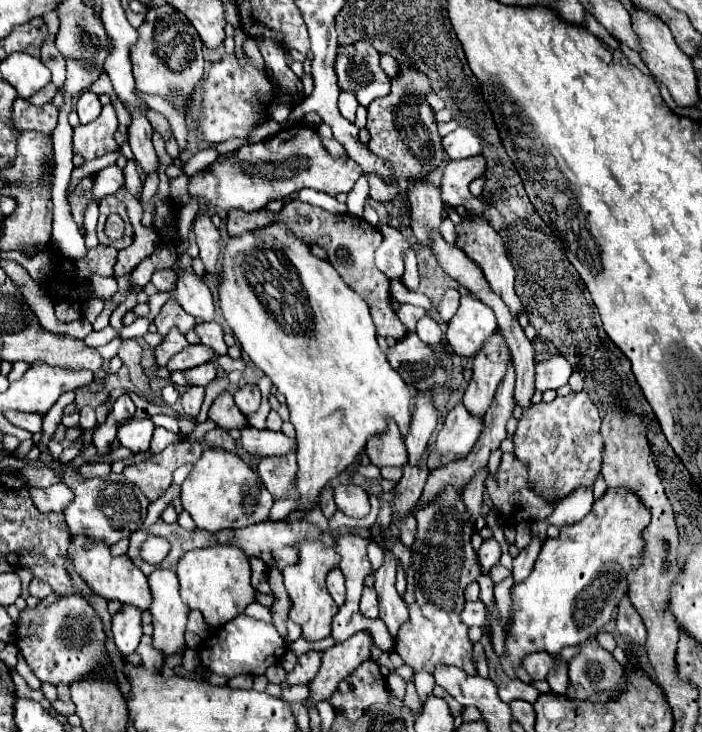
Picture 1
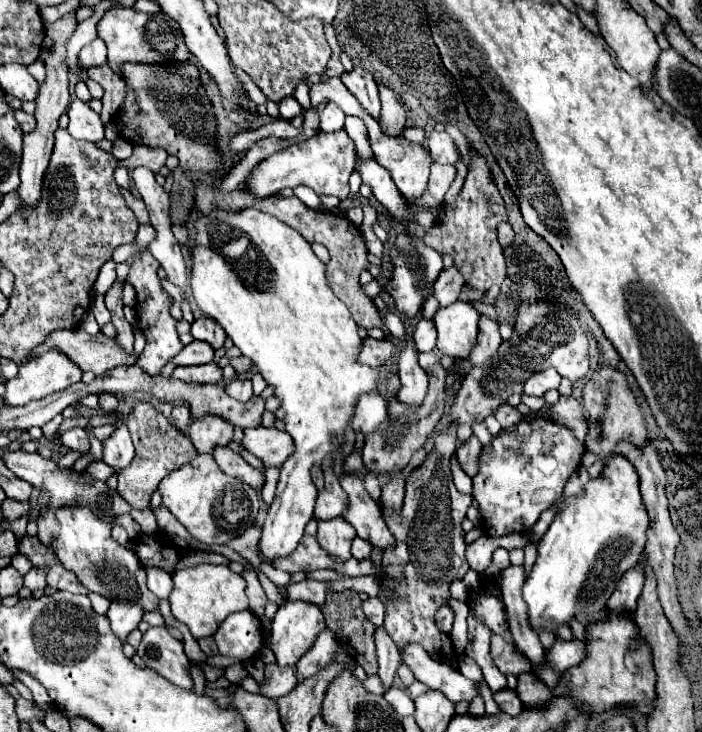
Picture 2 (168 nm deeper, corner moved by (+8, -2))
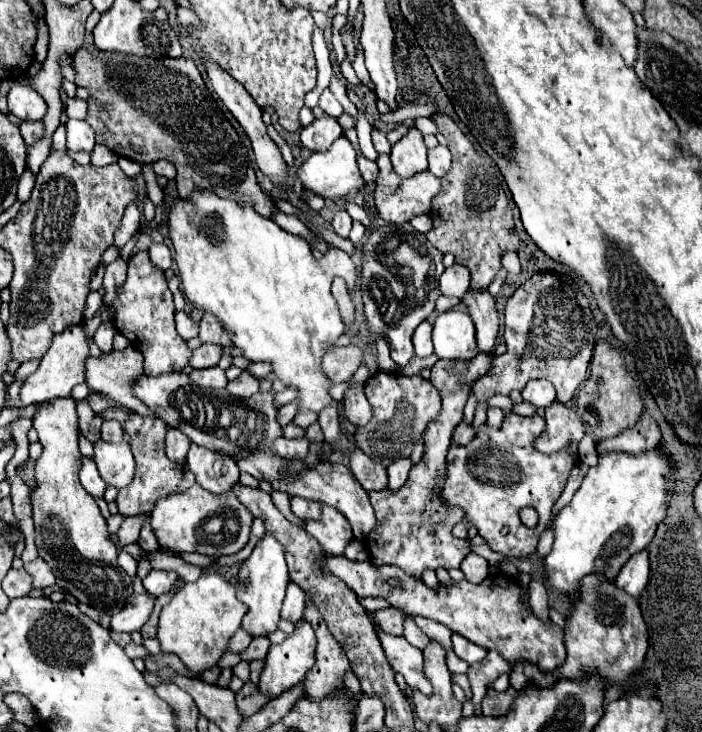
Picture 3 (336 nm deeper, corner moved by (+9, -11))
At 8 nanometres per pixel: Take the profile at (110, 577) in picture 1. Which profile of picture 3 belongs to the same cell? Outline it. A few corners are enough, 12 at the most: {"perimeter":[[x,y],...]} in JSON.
{"perimeter":[[73,398],[41,404],[35,544],[77,602],[115,614],[133,578],[79,482]]}

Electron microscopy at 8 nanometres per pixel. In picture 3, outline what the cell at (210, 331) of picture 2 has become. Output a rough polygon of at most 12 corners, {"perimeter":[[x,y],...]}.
{"perimeter":[[205,314],[199,324],[199,340],[231,346],[219,320]]}

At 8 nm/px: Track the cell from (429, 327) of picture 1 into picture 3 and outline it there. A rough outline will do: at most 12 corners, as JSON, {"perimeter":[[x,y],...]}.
{"perimeter":[[421,322],[413,334],[419,358],[433,354],[429,322]]}

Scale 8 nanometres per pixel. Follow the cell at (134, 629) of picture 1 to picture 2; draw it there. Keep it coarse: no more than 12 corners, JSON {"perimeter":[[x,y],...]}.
{"perimeter":[[112,603],[108,619],[112,631],[126,641],[138,627],[144,609]]}

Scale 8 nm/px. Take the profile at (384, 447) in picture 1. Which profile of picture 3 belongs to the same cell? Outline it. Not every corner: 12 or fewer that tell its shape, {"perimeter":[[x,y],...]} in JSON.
{"perimeter":[[363,386],[345,392],[345,418],[353,426],[371,420],[373,408]]}

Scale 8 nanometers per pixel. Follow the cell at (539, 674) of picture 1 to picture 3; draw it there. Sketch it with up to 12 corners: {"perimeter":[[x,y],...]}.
{"perimeter":[[489,652],[473,664],[467,676],[473,692],[475,715],[482,715],[481,702],[487,686],[501,674],[511,674],[511,664]]}

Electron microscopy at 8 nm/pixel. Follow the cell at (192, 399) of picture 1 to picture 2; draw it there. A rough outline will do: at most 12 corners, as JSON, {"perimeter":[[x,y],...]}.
{"perimeter":[[186,405],[172,409],[172,423],[178,431],[190,425],[190,411]]}

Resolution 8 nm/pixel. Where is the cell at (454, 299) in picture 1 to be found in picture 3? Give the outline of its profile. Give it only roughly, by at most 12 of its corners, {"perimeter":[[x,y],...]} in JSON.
{"perimeter":[[461,264],[439,278],[443,296],[461,300],[469,290],[469,270]]}

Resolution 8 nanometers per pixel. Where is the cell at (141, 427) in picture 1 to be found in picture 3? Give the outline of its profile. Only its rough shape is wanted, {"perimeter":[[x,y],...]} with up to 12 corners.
{"perimeter":[[95,442],[101,478],[125,488],[135,474],[127,442]]}

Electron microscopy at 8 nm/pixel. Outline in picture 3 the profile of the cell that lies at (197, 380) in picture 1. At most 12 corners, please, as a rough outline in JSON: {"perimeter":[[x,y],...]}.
{"perimeter":[[219,366],[193,370],[197,386],[225,388],[225,372]]}

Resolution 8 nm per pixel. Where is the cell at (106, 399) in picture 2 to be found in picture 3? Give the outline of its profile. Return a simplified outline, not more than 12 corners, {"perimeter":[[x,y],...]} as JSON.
{"perimeter":[[95,392],[87,402],[93,412],[103,414],[109,408],[107,398]]}

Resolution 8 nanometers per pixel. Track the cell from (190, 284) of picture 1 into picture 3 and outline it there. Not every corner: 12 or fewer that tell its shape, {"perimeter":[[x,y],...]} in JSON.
{"perimeter":[[151,242],[151,262],[169,270],[173,266],[171,250],[165,242]]}

